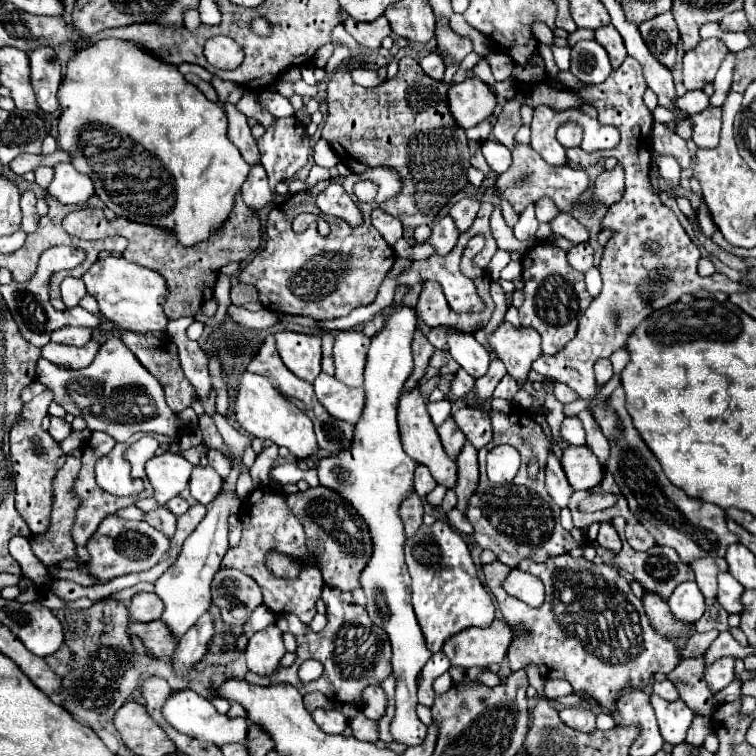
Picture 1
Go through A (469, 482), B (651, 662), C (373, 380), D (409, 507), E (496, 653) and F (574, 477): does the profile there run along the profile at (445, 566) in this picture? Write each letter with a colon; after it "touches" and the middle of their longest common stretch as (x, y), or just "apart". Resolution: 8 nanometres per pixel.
A: apart
B: touches (490, 595)
C: touches (410, 599)
D: touches (414, 532)
E: touches (466, 628)
F: apart

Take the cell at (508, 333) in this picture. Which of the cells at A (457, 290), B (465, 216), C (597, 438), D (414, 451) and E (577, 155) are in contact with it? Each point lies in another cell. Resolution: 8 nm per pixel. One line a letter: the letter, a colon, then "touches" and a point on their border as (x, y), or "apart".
A: apart
B: apart
C: apart
D: apart
E: touches (533, 362)

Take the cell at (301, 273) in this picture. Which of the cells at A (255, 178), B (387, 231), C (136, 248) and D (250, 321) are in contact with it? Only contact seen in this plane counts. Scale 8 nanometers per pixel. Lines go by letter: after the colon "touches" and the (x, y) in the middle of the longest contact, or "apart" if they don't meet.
A: touches (283, 202)
B: touches (378, 230)
C: touches (254, 254)
D: touches (268, 309)

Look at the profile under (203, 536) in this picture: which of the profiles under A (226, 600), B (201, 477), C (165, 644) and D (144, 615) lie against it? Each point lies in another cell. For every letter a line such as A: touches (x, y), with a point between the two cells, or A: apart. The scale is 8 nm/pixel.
A: touches (210, 586)
B: touches (215, 497)
C: touches (168, 629)
D: touches (161, 602)

